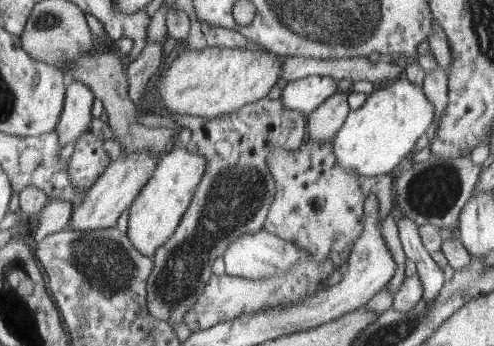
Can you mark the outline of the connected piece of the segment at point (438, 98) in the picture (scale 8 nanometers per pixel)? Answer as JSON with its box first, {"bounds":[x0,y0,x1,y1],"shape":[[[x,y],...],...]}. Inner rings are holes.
{"bounds":[423,67,449,141],"shape":[[[437,67],[425,75],[423,92],[424,95],[430,100],[430,103],[434,106],[435,113],[433,122],[425,131],[429,141],[432,141],[432,139],[435,138],[439,119],[441,119],[441,115],[446,111],[446,106],[449,100],[449,89],[447,86],[448,80],[447,74],[441,67]]]}

